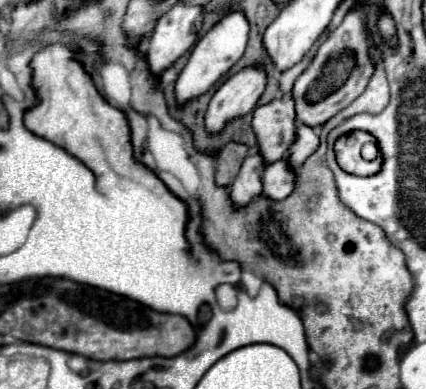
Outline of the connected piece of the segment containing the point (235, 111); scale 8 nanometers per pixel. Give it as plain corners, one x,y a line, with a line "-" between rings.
246,67
232,75
210,99
204,115
206,131
220,133
228,121
252,113
264,89
266,73
258,67

